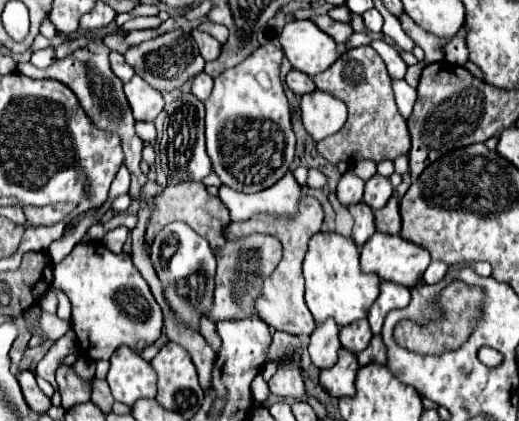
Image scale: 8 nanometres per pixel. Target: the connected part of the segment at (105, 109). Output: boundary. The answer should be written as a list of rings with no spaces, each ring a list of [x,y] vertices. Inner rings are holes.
[[[90,44],[86,48],[76,50],[74,54],[66,56],[64,60],[56,60],[52,66],[46,69],[38,69],[30,62],[18,64],[18,72],[30,76],[30,78],[52,78],[58,80],[62,84],[66,84],[76,98],[80,100],[84,112],[88,114],[88,118],[102,130],[112,130],[122,138],[122,150],[124,150],[124,166],[130,170],[132,174],[132,186],[130,186],[130,196],[134,200],[140,200],[140,190],[146,184],[146,176],[140,170],[140,160],[142,160],[142,146],[144,142],[136,136],[134,132],[134,118],[132,118],[132,110],[128,106],[128,100],[124,96],[122,90],[122,82],[120,78],[116,78],[110,70],[108,64],[108,52],[110,48],[104,44]]]

